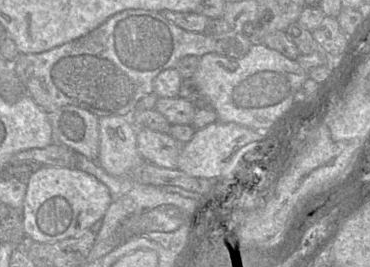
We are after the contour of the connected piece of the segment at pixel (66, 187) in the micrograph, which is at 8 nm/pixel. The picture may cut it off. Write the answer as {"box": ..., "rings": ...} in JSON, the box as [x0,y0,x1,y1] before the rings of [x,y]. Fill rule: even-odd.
{"box":[22,166,112,243],"rings":[[[41,166],[27,182],[22,208],[28,242],[56,243],[79,236],[102,220],[112,199],[109,188],[78,168]]]}

